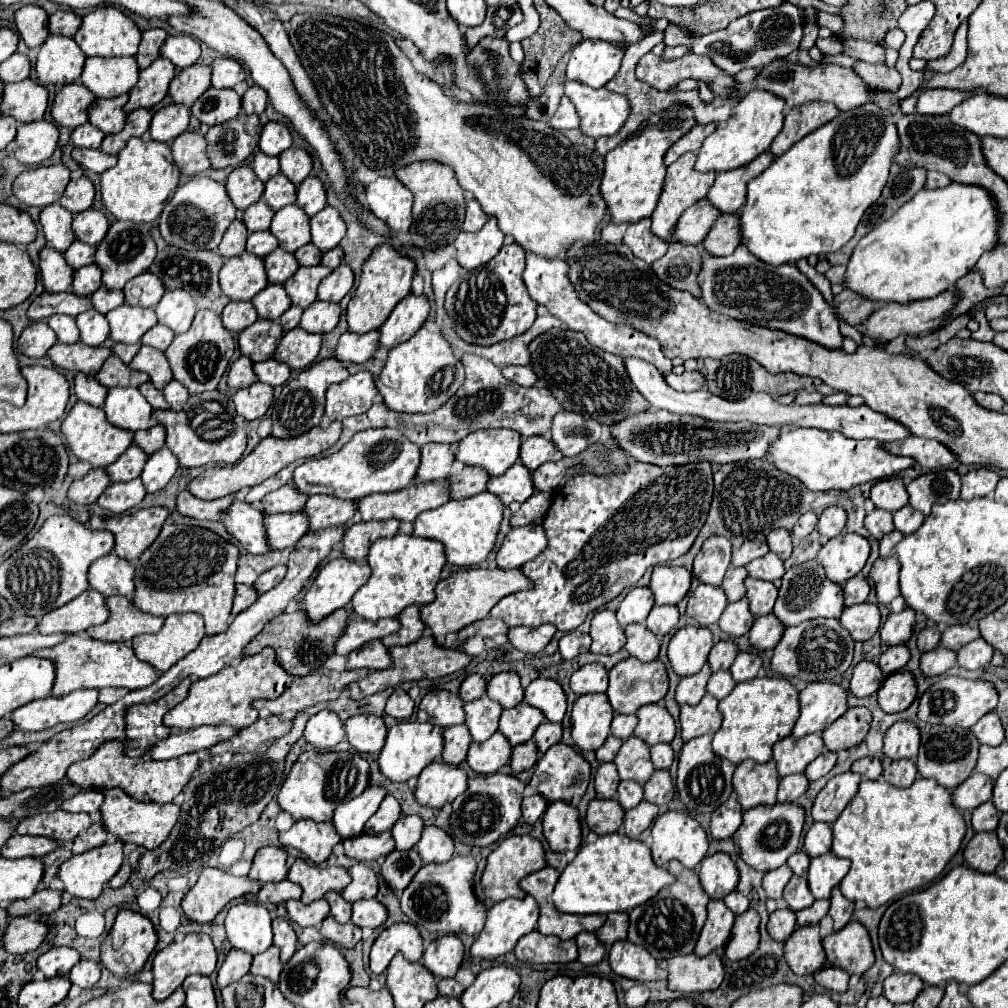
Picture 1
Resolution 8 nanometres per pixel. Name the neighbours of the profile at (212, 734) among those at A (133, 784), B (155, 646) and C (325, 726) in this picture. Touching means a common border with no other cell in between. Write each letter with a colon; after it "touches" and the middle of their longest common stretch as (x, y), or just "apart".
A: touches (173, 757)
B: apart
C: apart

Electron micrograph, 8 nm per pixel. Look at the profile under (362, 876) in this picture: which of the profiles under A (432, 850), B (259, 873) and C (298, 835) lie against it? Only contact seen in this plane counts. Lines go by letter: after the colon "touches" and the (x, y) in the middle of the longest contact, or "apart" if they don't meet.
A: apart
B: apart
C: apart

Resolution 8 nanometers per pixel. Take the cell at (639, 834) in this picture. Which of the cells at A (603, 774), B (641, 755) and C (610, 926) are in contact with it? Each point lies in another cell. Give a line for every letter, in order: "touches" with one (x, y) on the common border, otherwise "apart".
A: apart
B: apart
C: apart

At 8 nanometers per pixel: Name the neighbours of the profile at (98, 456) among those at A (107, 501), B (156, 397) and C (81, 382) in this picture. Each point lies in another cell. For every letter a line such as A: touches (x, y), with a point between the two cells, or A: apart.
A: apart
B: apart
C: touches (90, 403)

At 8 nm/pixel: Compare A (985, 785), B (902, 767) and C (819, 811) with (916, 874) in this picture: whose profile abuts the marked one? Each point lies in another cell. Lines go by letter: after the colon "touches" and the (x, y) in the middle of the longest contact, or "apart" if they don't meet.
A: touches (952, 803)
B: touches (896, 785)
C: touches (848, 802)

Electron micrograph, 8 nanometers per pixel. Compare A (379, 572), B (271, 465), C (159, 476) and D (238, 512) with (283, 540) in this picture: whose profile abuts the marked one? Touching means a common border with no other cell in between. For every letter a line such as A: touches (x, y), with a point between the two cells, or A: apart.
A: apart
B: apart
C: apart
D: touches (266, 533)

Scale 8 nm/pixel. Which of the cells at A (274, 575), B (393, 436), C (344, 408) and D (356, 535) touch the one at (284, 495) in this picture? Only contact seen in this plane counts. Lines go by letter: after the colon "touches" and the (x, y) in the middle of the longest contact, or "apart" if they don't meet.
A: apart
B: touches (298, 489)
C: apart
D: apart

